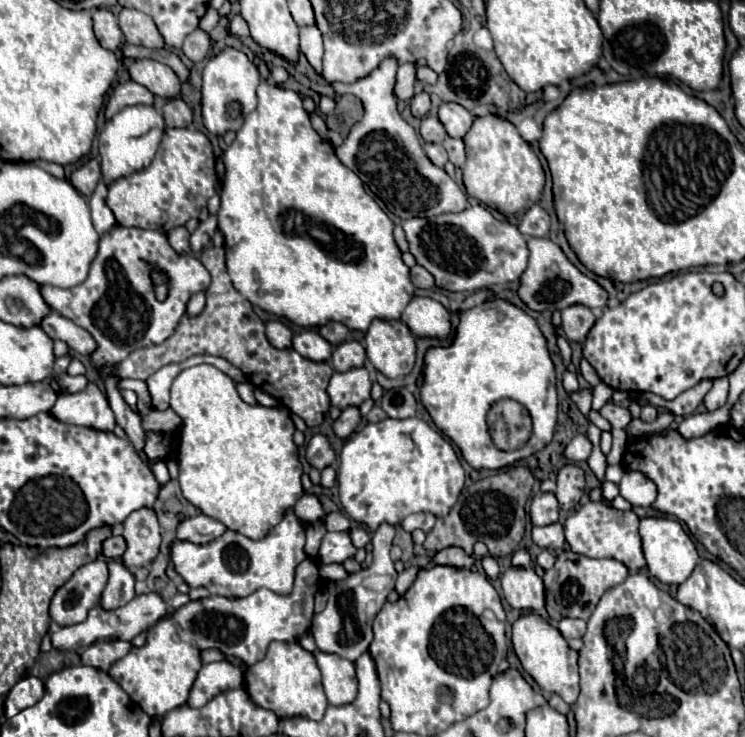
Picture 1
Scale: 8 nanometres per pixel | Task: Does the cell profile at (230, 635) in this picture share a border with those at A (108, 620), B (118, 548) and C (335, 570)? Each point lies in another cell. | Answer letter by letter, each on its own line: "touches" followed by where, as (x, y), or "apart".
A: touches (159, 620)
B: apart
C: touches (319, 573)

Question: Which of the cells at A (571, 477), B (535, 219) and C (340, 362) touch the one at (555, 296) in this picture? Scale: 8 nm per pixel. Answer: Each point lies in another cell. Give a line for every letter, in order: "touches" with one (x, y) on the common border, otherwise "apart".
A: apart
B: touches (537, 236)
C: apart

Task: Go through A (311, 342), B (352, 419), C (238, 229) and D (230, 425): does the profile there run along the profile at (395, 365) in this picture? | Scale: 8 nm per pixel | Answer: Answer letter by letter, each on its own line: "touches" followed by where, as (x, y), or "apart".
A: apart
B: apart
C: touches (381, 319)
D: apart

